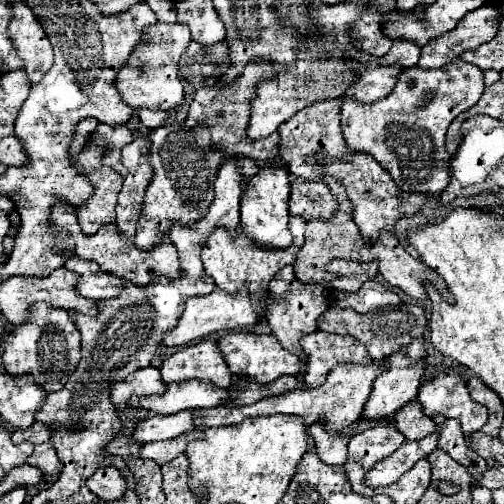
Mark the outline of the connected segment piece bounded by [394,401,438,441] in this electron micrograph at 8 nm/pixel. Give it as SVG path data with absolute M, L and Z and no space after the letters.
M410 402L400 410L398 415L394 416L394 423L399 431L406 435L406 439L417 441L422 439L424 435L430 435L438 431L436 423L428 417L424 417L420 413L420 405L418 402Z

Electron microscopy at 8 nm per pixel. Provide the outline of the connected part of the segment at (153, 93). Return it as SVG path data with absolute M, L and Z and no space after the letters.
M154 23L146 27L138 47L134 47L130 59L124 63L124 67L118 69L114 79L114 87L122 95L122 101L134 111L142 107L162 111L176 109L184 99L184 89L180 85L176 65L190 41L190 29L184 23Z

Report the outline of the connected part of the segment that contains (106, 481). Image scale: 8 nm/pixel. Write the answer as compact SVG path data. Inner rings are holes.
M114 465L110 467L102 467L98 473L94 473L88 481L86 481L88 489L104 503L116 503L122 501L124 493L126 493L126 477L122 475L122 471Z

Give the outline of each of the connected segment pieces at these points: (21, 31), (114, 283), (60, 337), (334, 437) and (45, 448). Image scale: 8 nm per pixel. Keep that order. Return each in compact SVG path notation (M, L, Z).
M16 3L12 7L12 13L14 17L10 19L8 35L14 43L14 51L18 51L18 57L24 61L28 83L36 85L52 67L52 45L30 7Z
M72 255L64 267L80 275L78 295L90 297L90 299L108 299L108 297L118 295L116 289L118 285L122 285L122 281L116 275L102 271L94 261L86 261L86 259Z
M34 303L28 311L28 319L14 325L4 339L2 365L10 375L32 373L34 381L46 389L46 393L58 391L66 385L70 373L80 361L80 331L70 319L68 311L60 307L50 307L48 303Z
M314 423L308 427L308 435L316 443L316 453L324 463L344 465L346 463L346 445L350 441L348 435L330 433L324 429L324 423Z
M50 441L36 445L34 453L28 459L28 463L38 467L44 475L58 475L60 469L62 469L62 463L60 463L56 451L52 451L52 443Z

